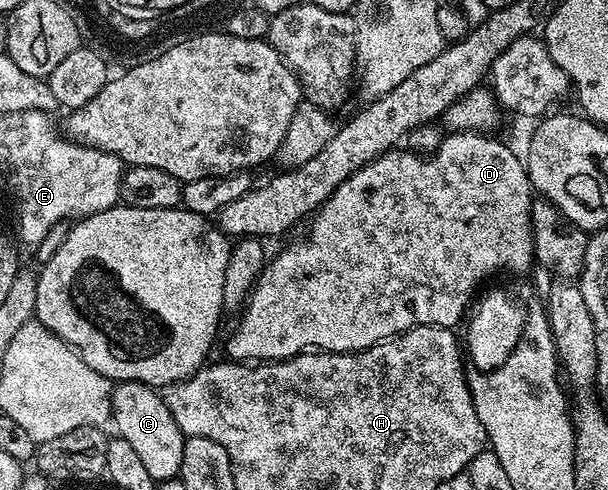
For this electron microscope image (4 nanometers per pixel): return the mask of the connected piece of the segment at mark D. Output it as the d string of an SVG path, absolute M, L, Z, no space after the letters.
M450 132L443 135L442 145L431 156L420 156L417 152L409 150L391 150L376 157L363 168L357 169L313 213L306 236L292 241L287 248L280 249L275 256L273 253L267 259L265 268L250 289L250 295L246 297L246 303L240 312L242 317L239 318L234 333L226 340L226 352L230 355L227 357L234 362L265 362L286 360L289 356L297 356L299 352L311 350L359 352L371 348L373 344L379 344L381 340L387 340L389 336L397 336L398 333L421 324L438 324L441 328L454 328L461 322L462 315L463 320L467 315L471 307L470 295L474 291L479 291L478 284L484 283L489 276L494 276L497 272L528 271L530 264L535 263L534 243L530 233L530 179L523 157L519 153L517 156L508 145L501 144L500 141L493 140L494 138L493 135L480 132Z

